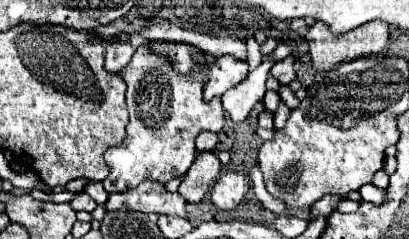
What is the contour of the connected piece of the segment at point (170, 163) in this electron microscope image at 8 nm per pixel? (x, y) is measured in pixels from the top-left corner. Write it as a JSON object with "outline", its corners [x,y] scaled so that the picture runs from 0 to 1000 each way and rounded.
{"outline":[[[355,176],[330,209],[306,293],[296,293],[311,351],[315,519],[296,619],[267,619],[257,636],[257,669],[271,703],[267,736],[252,753],[257,795],[306,803],[350,753],[413,762],[447,736],[472,686],[482,561],[496,544],[535,552],[545,536],[550,460],[540,444],[540,410],[521,410],[511,427],[496,418],[501,343],[511,335],[501,285],[516,285],[531,243],[487,209],[472,251],[472,293],[438,318],[433,293],[423,293],[423,226],[413,226],[413,209],[379,209]]]}

